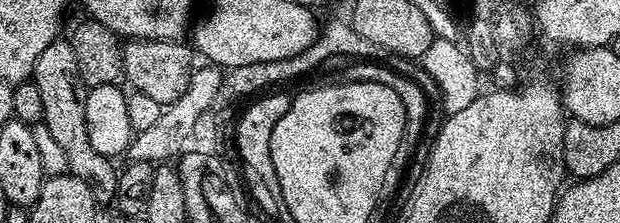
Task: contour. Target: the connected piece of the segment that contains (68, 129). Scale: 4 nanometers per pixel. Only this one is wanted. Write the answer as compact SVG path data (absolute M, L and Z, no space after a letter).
M59 38L51 42L36 58L32 83L40 90L40 98L44 101L42 123L46 125L48 134L64 150L70 167L69 175L80 178L92 190L95 201L99 205L110 204L116 194L118 172L111 161L92 150L92 142L88 142L84 106L87 89L78 79L80 66L76 62L76 50L72 50L69 39Z

